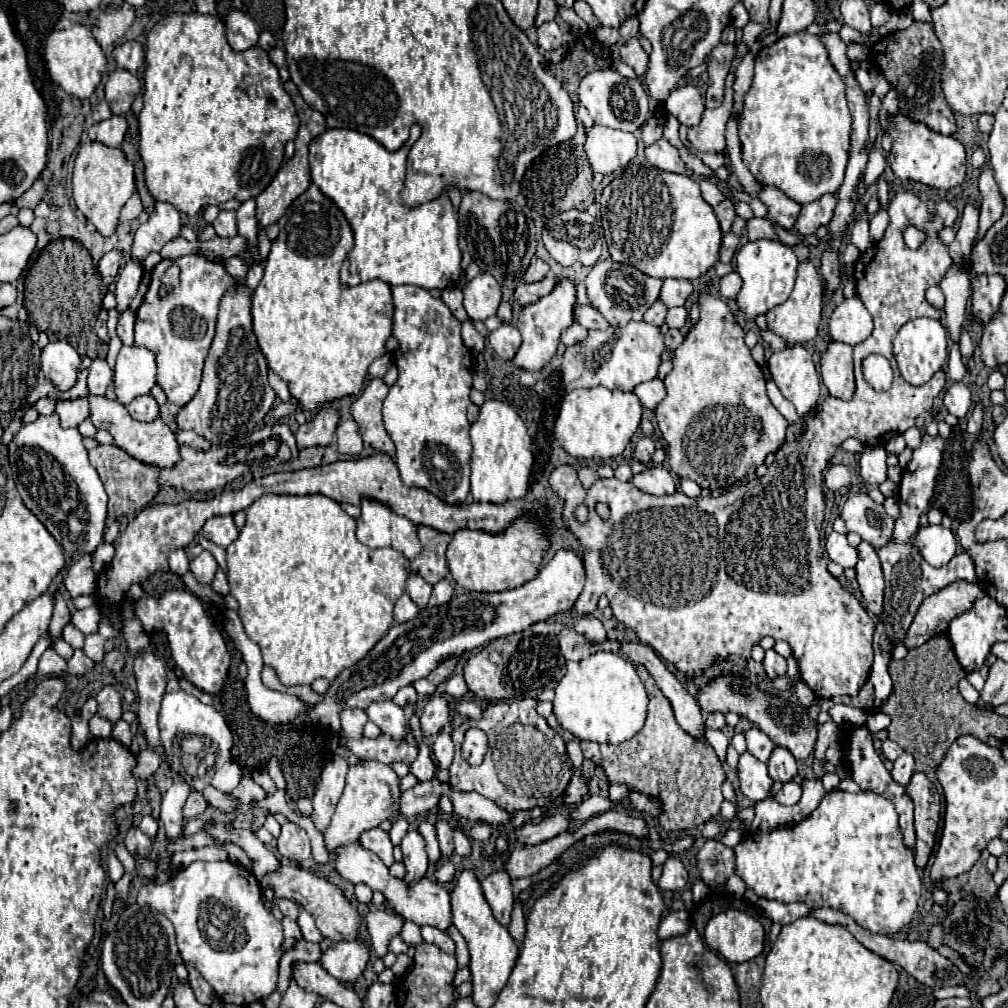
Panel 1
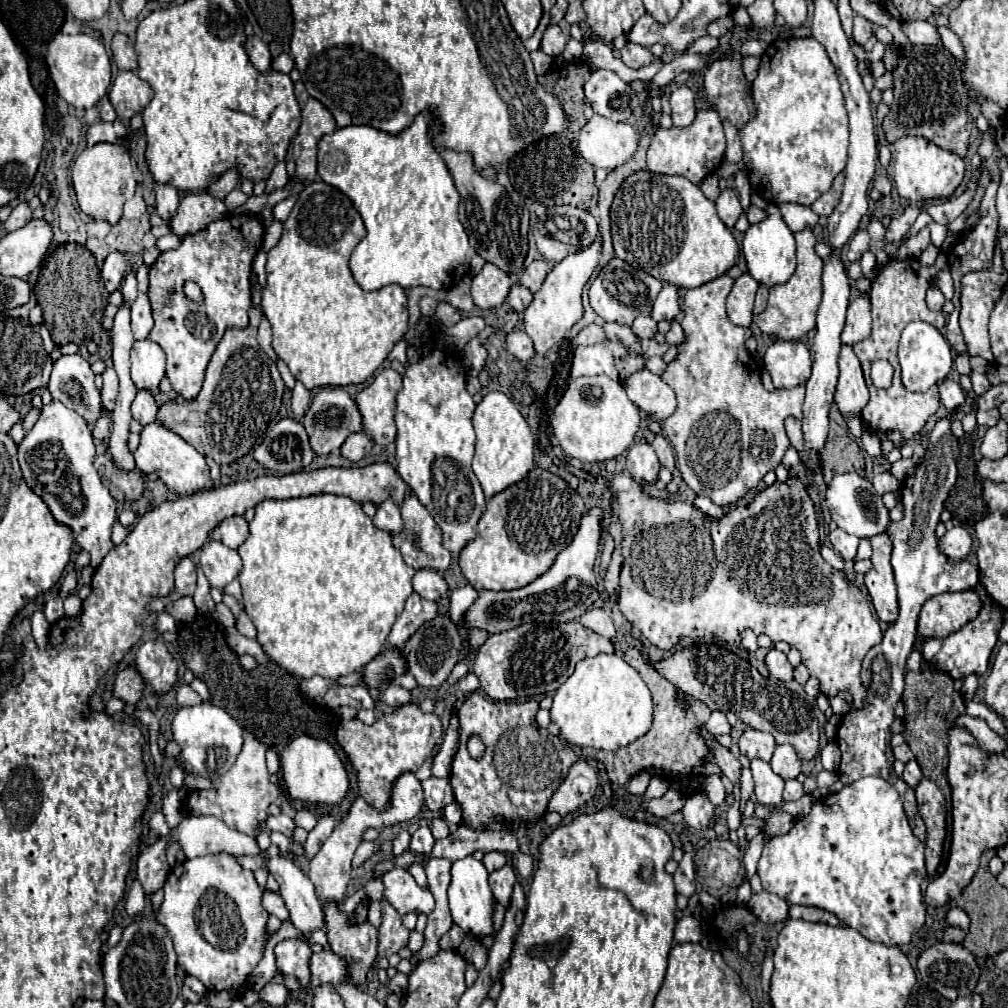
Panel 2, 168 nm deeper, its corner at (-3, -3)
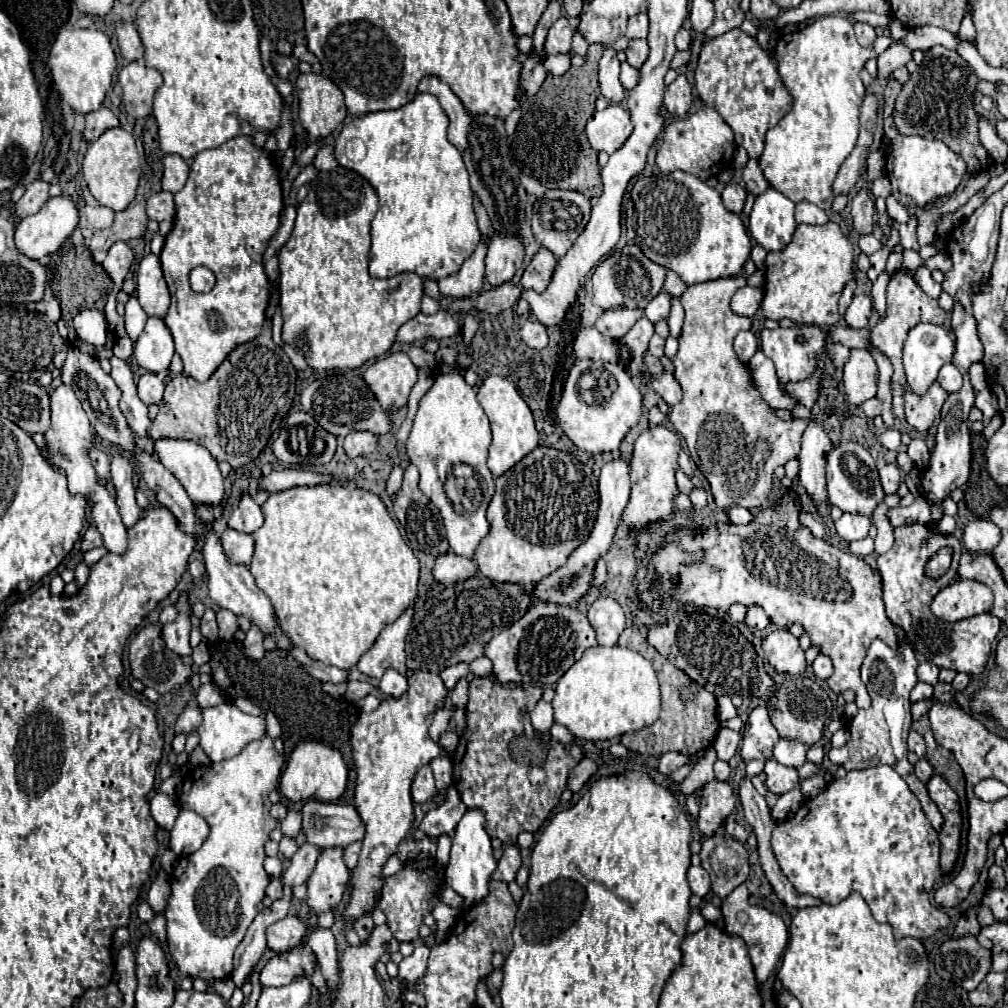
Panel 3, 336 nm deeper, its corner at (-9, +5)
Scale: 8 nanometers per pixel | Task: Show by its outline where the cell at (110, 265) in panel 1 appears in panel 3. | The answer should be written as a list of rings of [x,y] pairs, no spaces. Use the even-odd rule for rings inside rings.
[[[115,241],[111,245],[105,261],[101,263],[103,269],[109,273],[109,277],[115,283],[115,293],[121,289],[123,279],[127,277],[127,273],[131,269],[131,263],[133,263],[133,251],[131,251],[131,247],[125,241]]]

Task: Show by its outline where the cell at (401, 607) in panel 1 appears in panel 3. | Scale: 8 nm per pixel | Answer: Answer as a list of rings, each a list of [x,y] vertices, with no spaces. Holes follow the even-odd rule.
[[[409,607],[395,623],[387,625],[377,637],[375,645],[361,657],[357,669],[373,679],[381,679],[387,669],[405,673],[405,637],[411,625],[413,607]]]

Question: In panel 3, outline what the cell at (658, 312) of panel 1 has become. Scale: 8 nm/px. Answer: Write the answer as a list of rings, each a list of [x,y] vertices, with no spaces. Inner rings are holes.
[[[641,317],[631,329],[629,333],[625,333],[625,337],[621,337],[617,341],[619,349],[619,363],[623,365],[623,369],[631,375],[631,377],[641,377],[645,373],[645,361],[643,355],[647,351],[649,339],[653,335],[653,323],[647,317]]]

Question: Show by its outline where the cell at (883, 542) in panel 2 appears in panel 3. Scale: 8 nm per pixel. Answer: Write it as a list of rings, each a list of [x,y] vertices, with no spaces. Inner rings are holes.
[[[919,523],[901,525],[895,527],[895,545],[885,555],[877,557],[877,569],[883,577],[883,601],[887,607],[887,617],[891,619],[893,625],[899,625],[905,631],[915,653],[923,655],[929,663],[937,667],[963,671],[967,675],[977,675],[985,669],[987,657],[991,653],[991,643],[999,633],[999,625],[1001,625],[999,619],[991,613],[981,613],[963,621],[949,623],[937,619],[929,609],[933,597],[939,591],[937,587],[951,585],[957,579],[959,555],[961,555],[961,541],[955,535],[941,535],[935,529],[929,529],[927,525],[919,525]],[[943,545],[953,545],[955,549],[953,565],[947,569],[947,573],[941,579],[929,579],[923,573],[925,563]]]

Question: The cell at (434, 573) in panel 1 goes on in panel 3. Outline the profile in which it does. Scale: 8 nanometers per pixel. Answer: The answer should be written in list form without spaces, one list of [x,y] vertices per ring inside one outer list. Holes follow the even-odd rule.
[[[413,463],[407,465],[405,475],[403,475],[403,485],[395,495],[395,517],[399,519],[399,523],[405,531],[405,537],[413,549],[419,549],[423,553],[431,553],[435,557],[449,551],[449,541],[445,537],[445,527],[443,527],[443,519],[439,515],[439,509],[421,493],[419,471]]]

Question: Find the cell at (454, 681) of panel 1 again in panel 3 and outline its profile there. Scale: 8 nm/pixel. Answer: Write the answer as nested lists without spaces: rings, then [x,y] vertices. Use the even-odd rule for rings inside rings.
[[[477,657],[477,661],[471,663],[471,673],[475,677],[487,677],[493,671],[493,663],[487,657]]]

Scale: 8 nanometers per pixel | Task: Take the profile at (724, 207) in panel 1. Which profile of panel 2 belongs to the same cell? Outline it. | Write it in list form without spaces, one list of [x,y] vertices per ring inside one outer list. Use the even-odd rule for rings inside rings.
[[[733,189],[721,191],[721,195],[719,195],[719,199],[715,201],[715,205],[717,205],[719,219],[721,219],[729,229],[733,229],[735,221],[737,221],[739,215],[741,215],[741,205],[739,205],[737,193],[735,193]]]

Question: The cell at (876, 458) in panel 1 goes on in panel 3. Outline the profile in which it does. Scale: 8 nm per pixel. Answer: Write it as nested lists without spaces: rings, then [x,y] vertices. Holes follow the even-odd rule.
[[[895,463],[883,465],[879,469],[879,479],[881,479],[881,487],[883,487],[885,495],[893,495],[893,493],[897,493],[897,487],[901,483],[901,471]]]

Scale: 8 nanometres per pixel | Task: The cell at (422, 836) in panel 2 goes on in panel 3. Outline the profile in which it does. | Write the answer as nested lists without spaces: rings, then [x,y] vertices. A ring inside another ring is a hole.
[[[451,785],[449,793],[447,793],[447,801],[441,803],[439,807],[431,809],[423,817],[419,829],[431,837],[439,837],[441,833],[453,833],[453,829],[457,827],[457,821],[465,815],[465,811],[467,811],[467,807],[461,801],[459,791],[455,789],[455,785]]]

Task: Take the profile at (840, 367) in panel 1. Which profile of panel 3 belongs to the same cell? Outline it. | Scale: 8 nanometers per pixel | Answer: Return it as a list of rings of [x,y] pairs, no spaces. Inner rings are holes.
[[[853,349],[843,371],[843,387],[847,399],[853,407],[859,407],[863,401],[875,397],[877,393],[879,371],[869,351]]]

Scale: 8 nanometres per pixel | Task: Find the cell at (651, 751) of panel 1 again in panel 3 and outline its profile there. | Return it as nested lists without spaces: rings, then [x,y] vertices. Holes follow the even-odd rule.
[[[645,645],[639,649],[651,663],[661,683],[661,713],[659,719],[639,731],[623,735],[621,743],[629,747],[631,751],[639,753],[667,753],[667,751],[679,751],[683,755],[693,755],[697,751],[707,749],[717,735],[719,719],[717,719],[717,699],[709,691],[705,691],[701,685],[697,685],[693,679],[689,679],[681,669],[671,665],[661,653],[657,653],[655,647]]]

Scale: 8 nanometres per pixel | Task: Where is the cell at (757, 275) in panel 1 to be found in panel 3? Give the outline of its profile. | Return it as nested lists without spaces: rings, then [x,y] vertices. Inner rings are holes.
[[[773,187],[755,197],[749,231],[765,251],[781,251],[795,227],[795,203],[789,197]]]

